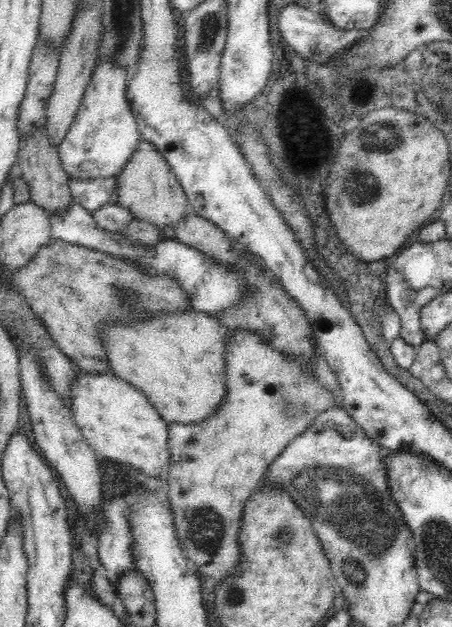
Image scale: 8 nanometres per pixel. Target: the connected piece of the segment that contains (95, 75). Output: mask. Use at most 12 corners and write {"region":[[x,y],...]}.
{"region":[[96,63],[57,146],[76,180],[117,176],[141,141],[131,71]]}

